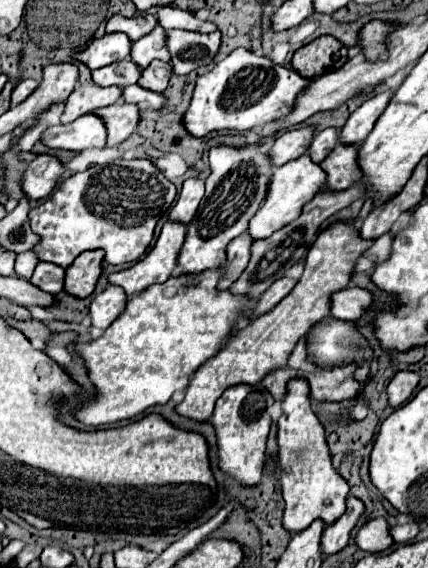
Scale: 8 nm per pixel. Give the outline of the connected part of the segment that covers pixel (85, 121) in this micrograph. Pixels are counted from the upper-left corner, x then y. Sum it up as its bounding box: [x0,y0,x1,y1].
[40,114,106,150]

